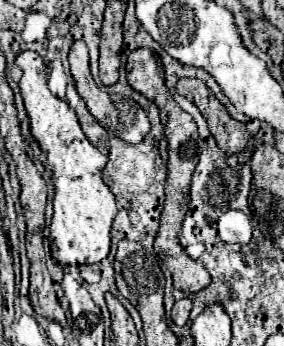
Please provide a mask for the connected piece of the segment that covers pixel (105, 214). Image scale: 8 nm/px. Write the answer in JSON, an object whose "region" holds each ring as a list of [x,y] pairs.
{"region":[[[22,51],[16,57],[22,69],[20,93],[30,117],[30,133],[48,157],[54,181],[54,215],[50,223],[52,259],[60,265],[92,265],[102,261],[110,251],[110,227],[118,213],[116,201],[108,185],[102,181],[102,167],[108,157],[100,153],[80,129],[76,113],[66,101],[60,101],[48,91],[46,65],[36,51]]]}

